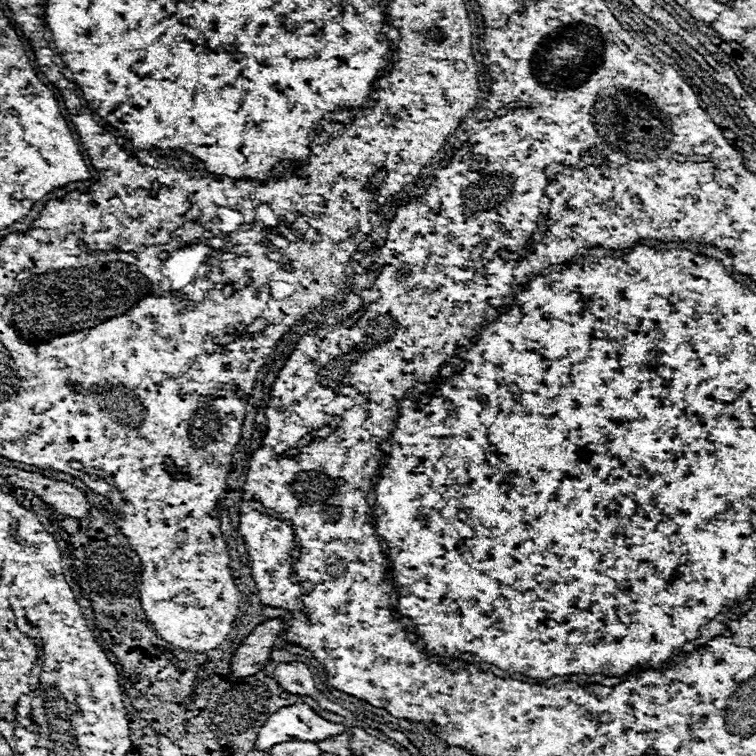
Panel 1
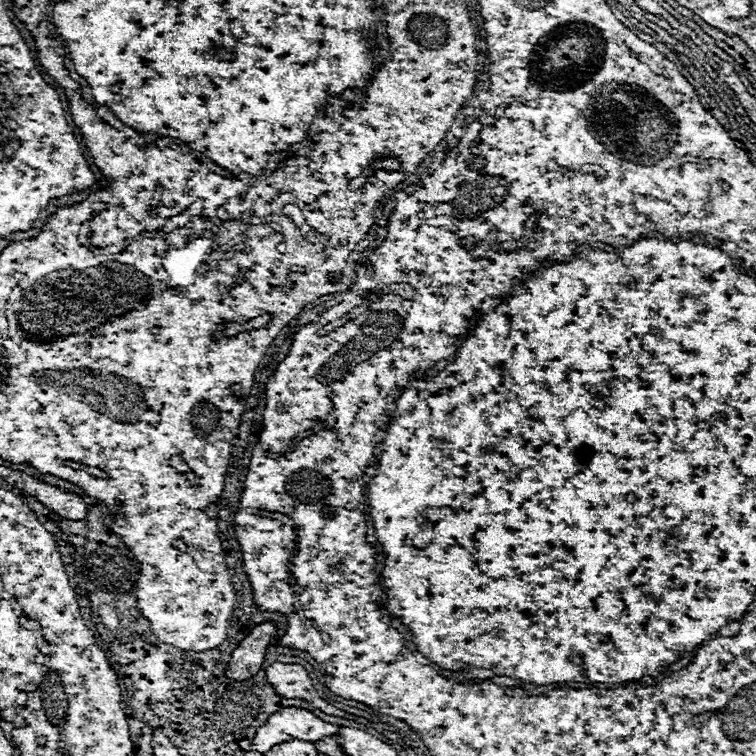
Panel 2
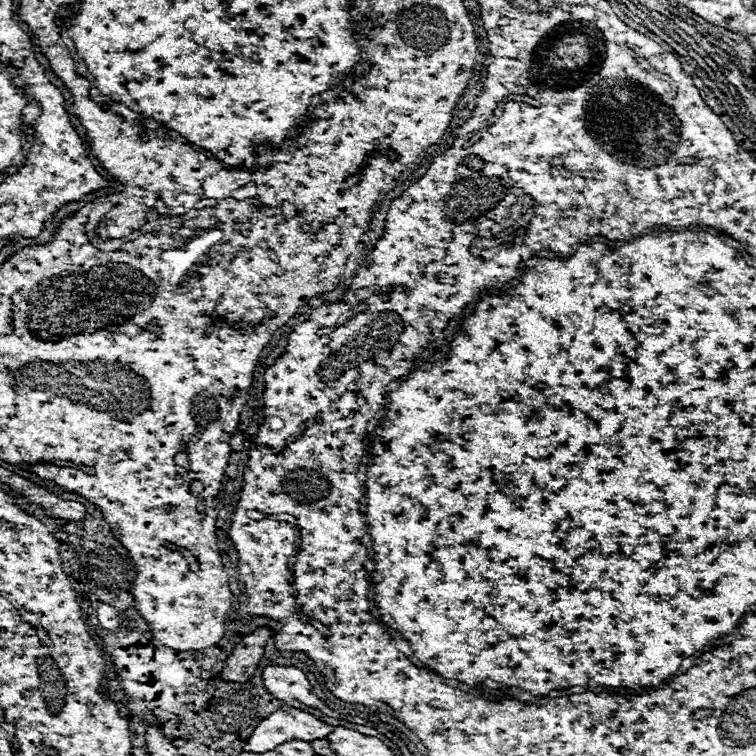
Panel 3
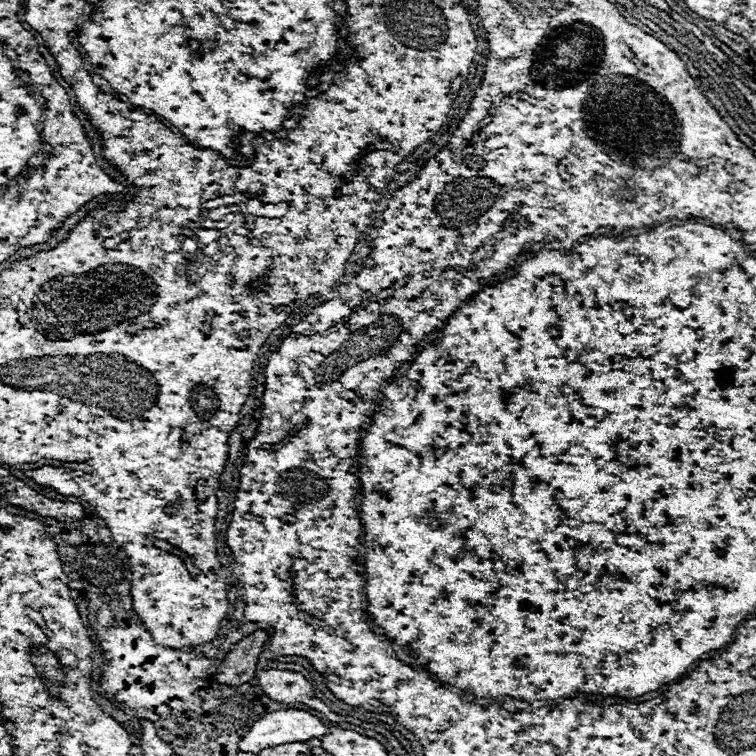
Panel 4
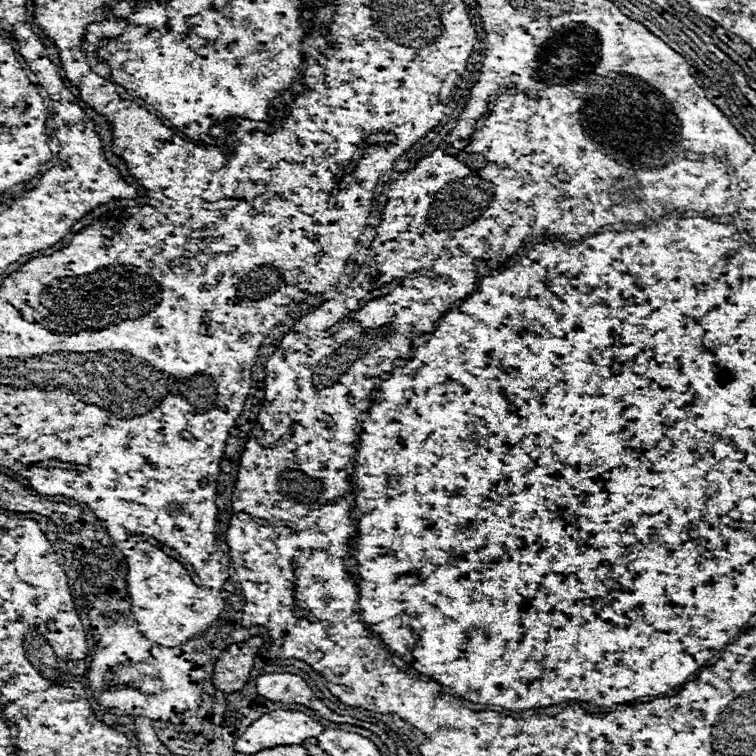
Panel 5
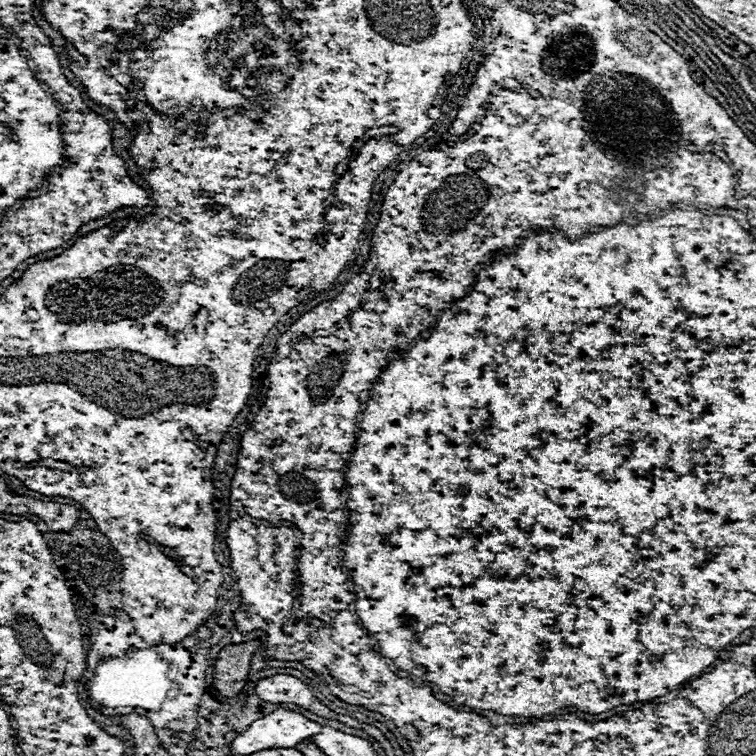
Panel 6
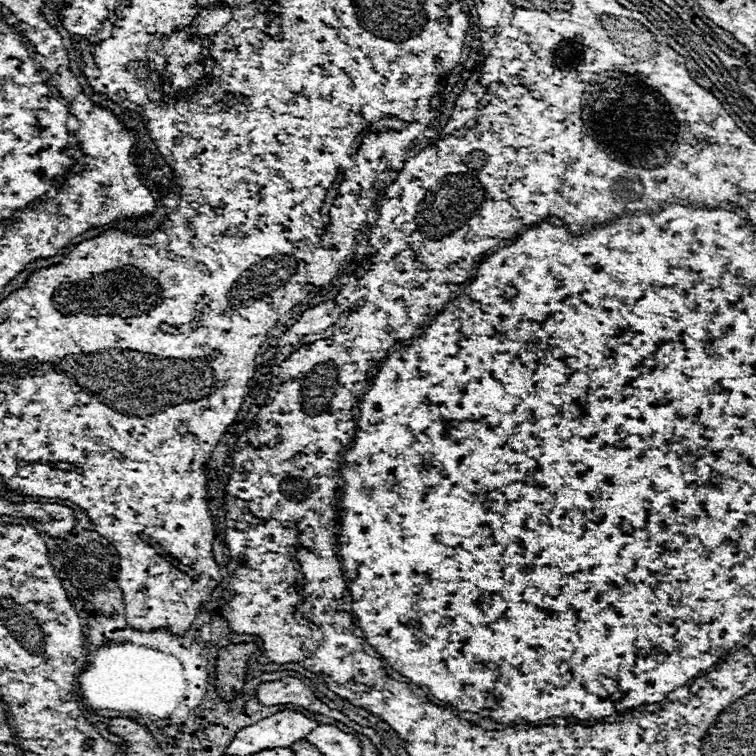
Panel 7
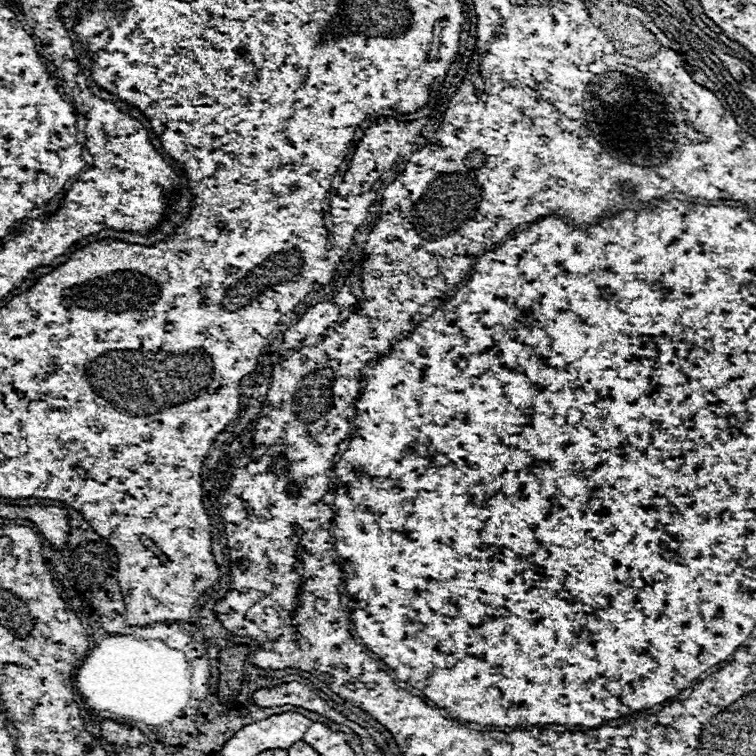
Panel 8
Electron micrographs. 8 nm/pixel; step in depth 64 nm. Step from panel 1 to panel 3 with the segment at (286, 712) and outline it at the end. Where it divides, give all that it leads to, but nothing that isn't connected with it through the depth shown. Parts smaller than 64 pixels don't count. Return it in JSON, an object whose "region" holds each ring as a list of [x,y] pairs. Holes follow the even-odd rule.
{"region":[[[286,708],[286,710],[276,710],[270,714],[266,720],[262,720],[254,734],[244,742],[246,752],[268,752],[272,750],[272,744],[284,744],[290,740],[324,740],[334,726],[324,724],[316,716],[298,710],[298,708]]]}

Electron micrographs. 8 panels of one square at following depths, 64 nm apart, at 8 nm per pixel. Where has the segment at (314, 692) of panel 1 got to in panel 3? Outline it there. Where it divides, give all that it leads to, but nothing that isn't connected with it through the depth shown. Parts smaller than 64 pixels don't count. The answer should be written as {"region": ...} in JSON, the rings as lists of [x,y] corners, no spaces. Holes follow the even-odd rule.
{"region":[[[268,666],[262,672],[264,686],[272,692],[274,698],[280,698],[284,702],[298,700],[302,704],[308,704],[312,708],[318,708],[324,716],[332,718],[344,718],[344,714],[328,708],[312,690],[306,674],[296,666]]]}

